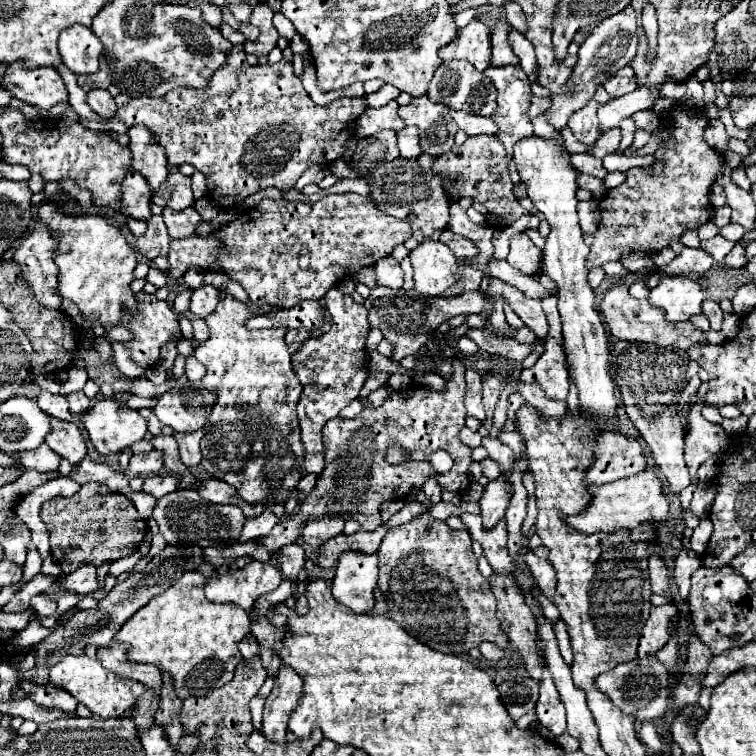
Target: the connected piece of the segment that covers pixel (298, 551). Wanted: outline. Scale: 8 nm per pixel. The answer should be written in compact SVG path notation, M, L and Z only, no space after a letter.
M300 546L298 548L284 548L282 556L278 556L278 564L280 564L280 572L288 580L296 582L300 568L304 566L304 550Z

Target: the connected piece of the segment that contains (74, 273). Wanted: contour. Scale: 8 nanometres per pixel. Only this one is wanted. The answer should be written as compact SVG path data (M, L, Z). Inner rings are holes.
M44 202L38 212L58 242L54 262L58 264L58 292L62 298L78 304L82 316L98 314L96 322L100 324L118 324L124 310L134 312L136 300L130 282L134 280L138 260L136 250L122 236L122 230L104 216L68 214L60 208L60 202Z

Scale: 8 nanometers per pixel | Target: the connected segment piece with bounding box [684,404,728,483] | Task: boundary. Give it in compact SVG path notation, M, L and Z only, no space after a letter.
M694 404L690 410L690 434L686 436L686 464L691 482L699 482L697 470L710 456L722 454L728 448L728 434L722 426L710 424L700 414L702 406Z

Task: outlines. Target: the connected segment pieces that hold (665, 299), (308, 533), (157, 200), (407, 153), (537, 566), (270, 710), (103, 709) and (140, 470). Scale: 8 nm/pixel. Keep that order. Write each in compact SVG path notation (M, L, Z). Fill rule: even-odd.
M666 276L650 290L650 302L666 310L668 322L682 322L702 312L704 290L690 278Z
M332 518L332 520L308 520L308 524L304 524L304 532L302 532L302 540L310 546L322 546L326 540L334 538L336 534L340 534L344 528L344 520L340 518Z
M180 172L168 174L164 184L154 192L152 202L162 208L168 206L174 210L184 210L184 208L192 206L194 196L192 196L192 188L190 188L190 176L184 176Z
M406 126L404 130L400 130L400 132L398 132L398 148L400 148L400 154L402 154L404 158L418 158L418 156L422 154L418 128Z
M528 552L524 562L528 564L530 572L538 580L538 586L540 586L542 594L552 602L554 600L554 592L556 592L556 572L554 572L550 560L542 560L534 552Z
M282 664L276 676L276 686L266 698L264 706L262 732L266 738L274 742L286 740L288 720L296 710L296 704L300 702L300 692L304 692L304 680L300 680L300 676L292 668Z
M66 656L56 666L50 668L50 684L70 692L80 704L84 704L94 716L118 718L122 716L144 692L144 684L128 678L118 678L112 670L106 670L98 658L88 656Z
M152 450L148 454L132 454L130 456L130 472L136 476L150 476L154 472L158 472L164 466L162 454Z

